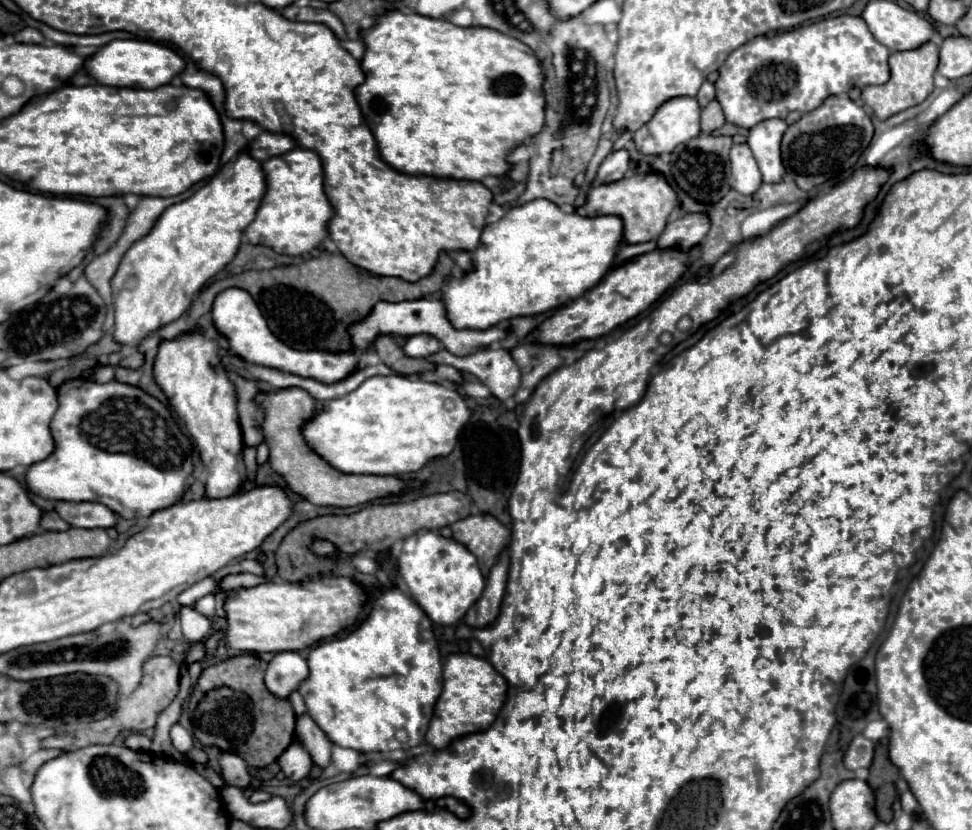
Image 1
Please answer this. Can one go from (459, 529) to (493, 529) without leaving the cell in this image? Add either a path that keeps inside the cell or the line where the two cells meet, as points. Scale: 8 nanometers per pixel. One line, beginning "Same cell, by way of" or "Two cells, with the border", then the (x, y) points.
Same cell, by way of (476, 528)

